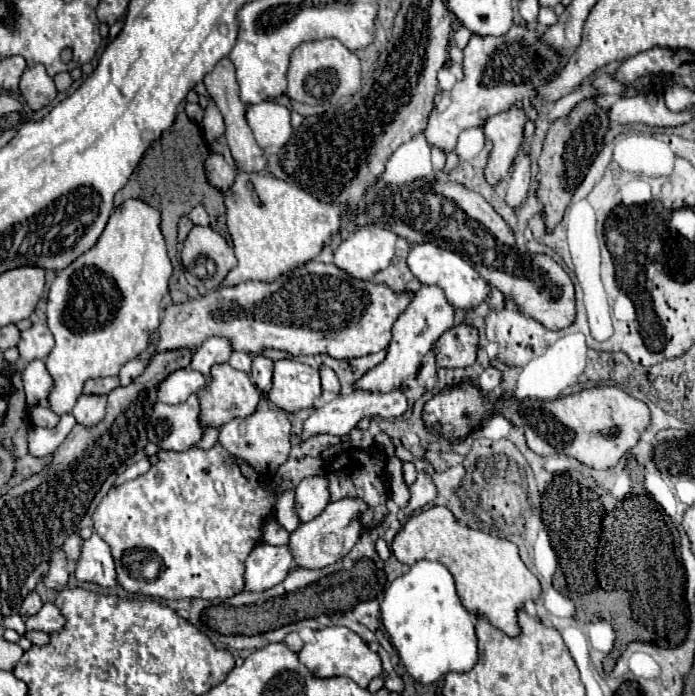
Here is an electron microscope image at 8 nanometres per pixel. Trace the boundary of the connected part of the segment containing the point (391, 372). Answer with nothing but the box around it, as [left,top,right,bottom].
[354,286,454,392]

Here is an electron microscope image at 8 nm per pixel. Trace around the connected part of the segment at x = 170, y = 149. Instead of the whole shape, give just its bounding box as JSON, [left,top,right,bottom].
[114,110,224,260]

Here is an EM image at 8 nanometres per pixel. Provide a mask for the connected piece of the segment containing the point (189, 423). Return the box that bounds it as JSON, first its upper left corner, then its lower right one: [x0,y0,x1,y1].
[148,394,206,452]

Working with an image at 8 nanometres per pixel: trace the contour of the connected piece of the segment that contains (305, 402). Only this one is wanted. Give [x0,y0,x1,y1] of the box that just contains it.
[268,358,320,412]

